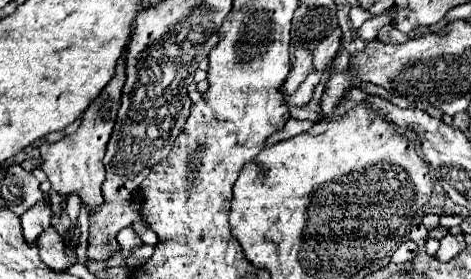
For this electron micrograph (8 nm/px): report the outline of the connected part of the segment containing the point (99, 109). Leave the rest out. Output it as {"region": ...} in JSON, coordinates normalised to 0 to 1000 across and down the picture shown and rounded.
{"region":[[[268,190],[251,211],[242,283],[212,326],[212,348],[200,355],[200,369],[178,398],[174,448],[166,455],[166,470],[157,484],[140,484],[136,498],[127,498],[119,513],[85,520],[85,556],[93,570],[89,613],[102,627],[102,649],[110,663],[102,699],[106,699],[115,771],[123,771],[123,756],[132,756],[132,728],[149,692],[166,692],[170,713],[183,728],[187,756],[195,756],[200,742],[208,742],[208,728],[217,728],[212,670],[225,642],[225,606],[221,606],[217,570],[225,548],[225,513],[242,462],[242,427],[246,427],[246,398],[255,384],[263,283],[268,283]]]}

